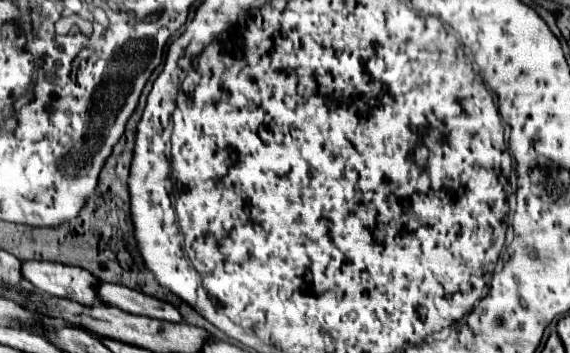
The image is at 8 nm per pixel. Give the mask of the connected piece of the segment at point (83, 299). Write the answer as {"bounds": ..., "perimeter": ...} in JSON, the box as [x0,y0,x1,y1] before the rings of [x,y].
{"bounds":[22,261,98,305],"perimeter":[[[22,261],[24,279],[42,293],[54,297],[68,297],[82,305],[92,305],[96,295],[92,287],[98,279],[82,267],[60,265],[52,261]]]}

